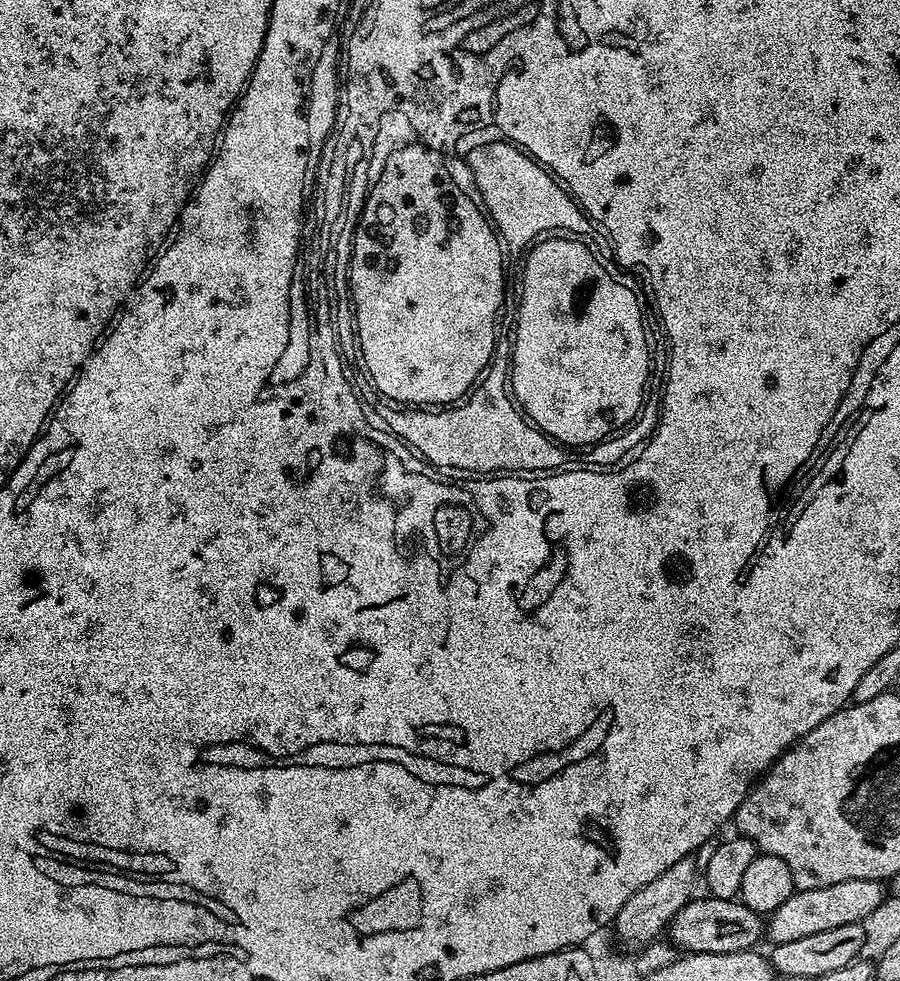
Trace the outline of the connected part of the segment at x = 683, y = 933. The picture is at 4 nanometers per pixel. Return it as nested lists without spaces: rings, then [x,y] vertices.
[[[705,895],[704,900],[693,898],[668,923],[666,936],[677,949],[685,953],[709,952],[726,954],[727,952],[746,952],[757,947],[760,936],[765,935],[766,924],[761,913],[750,910],[739,899],[723,900],[717,896]]]

